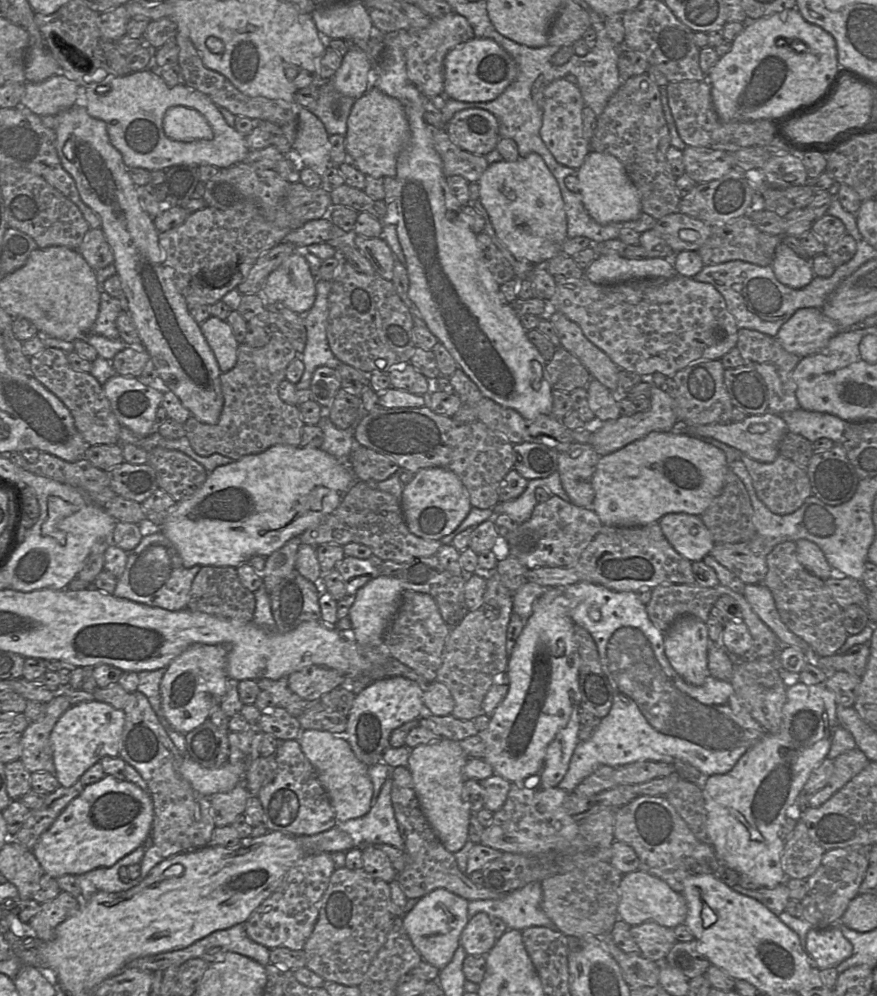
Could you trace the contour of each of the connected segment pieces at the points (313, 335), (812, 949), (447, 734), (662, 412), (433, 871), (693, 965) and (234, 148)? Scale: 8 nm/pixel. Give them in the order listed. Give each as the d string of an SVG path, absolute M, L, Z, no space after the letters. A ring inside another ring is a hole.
M317 280L315 284L315 300L309 311L303 315L307 333L306 346L296 357L304 363L304 372L298 383L295 384L298 407L312 399L310 388L314 371L335 357L327 340L327 320L329 316L329 294L331 281Z
M838 925L826 929L813 927L806 935L805 950L818 969L836 968L851 957L852 944L844 937Z
M424 712L421 725L433 733L454 741L462 741L478 734L473 720L460 720L453 715L435 716Z
M652 385L650 408L645 412L636 412L631 416L619 416L615 420L603 422L590 438L590 445L600 455L608 455L626 445L639 440L651 432L673 432L677 428L678 418L675 413L675 404L670 395L663 389Z
M408 767L393 768L390 777L392 779L391 800L394 815L408 855L408 865L397 875L397 881L406 898L420 899L438 888L446 889L469 901L498 899L505 895L494 892L483 885L474 884L459 869L454 853L449 852L442 845L421 810Z
M695 939L690 942L675 942L663 963L680 971L688 979L704 975L711 965L699 952Z
M150 69L123 76L107 76L86 86L87 112L103 120L112 145L121 153L127 168L138 167L149 171L188 164L209 164L220 169L243 162L250 148L246 136L229 126L217 105L204 93L186 84L169 85ZM173 106L187 106L199 111L209 122L213 138L178 141L169 138L163 128L166 111Z

